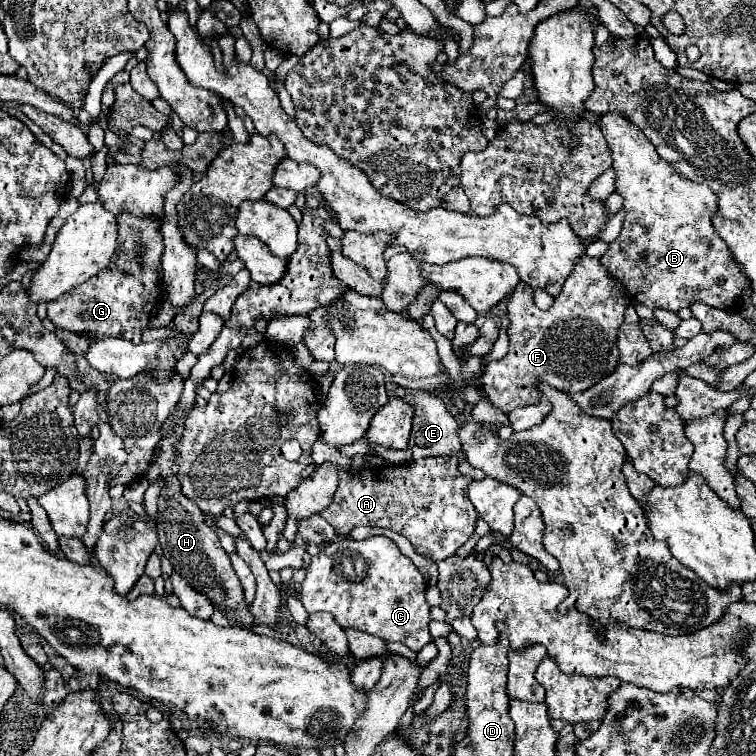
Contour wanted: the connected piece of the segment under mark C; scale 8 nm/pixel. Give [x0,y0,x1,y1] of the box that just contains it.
[298,535,432,653]

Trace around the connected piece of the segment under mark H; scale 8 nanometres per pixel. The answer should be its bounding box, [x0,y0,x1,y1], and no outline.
[154,403,254,625]

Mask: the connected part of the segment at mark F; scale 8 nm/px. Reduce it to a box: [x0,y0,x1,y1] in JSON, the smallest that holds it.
[482,255,630,413]

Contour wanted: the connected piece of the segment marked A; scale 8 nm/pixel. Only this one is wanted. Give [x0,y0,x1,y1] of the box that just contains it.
[320,457,476,561]

